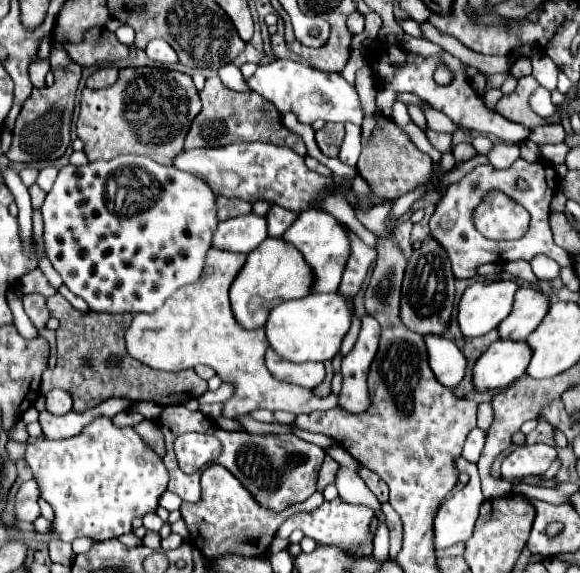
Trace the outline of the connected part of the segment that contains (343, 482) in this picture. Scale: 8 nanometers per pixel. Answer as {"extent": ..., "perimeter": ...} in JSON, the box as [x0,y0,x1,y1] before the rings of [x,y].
{"extent":[325,444,381,512],"perimeter":[[[333,444],[333,447],[325,452],[335,458],[341,466],[335,480],[339,498],[349,504],[365,504],[373,512],[381,512],[381,502],[375,498],[375,494],[367,488],[367,484],[357,474],[357,461],[353,460],[339,444]]]}

